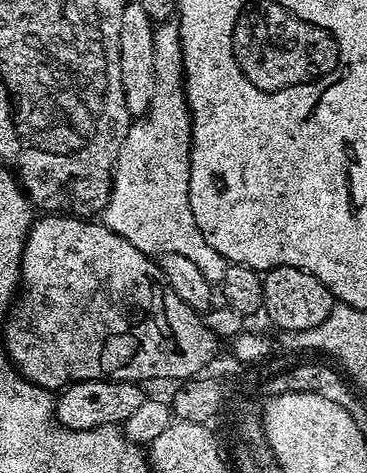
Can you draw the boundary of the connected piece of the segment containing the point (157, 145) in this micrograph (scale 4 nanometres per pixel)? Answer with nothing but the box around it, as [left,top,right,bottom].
[100,21,227,285]

